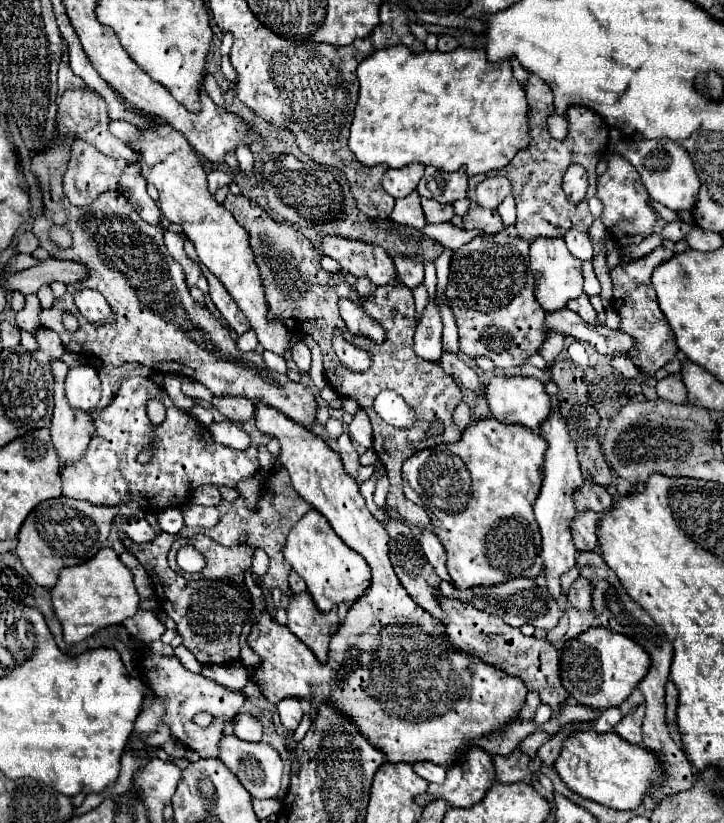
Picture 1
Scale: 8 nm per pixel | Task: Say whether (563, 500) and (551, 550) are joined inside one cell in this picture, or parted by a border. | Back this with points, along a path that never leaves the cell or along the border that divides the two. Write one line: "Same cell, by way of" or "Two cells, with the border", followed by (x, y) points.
Same cell, by way of (550, 522)

